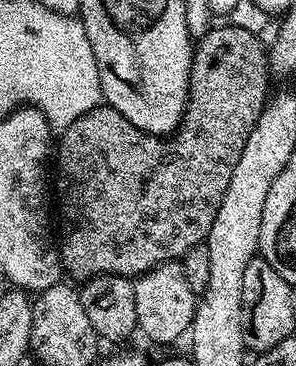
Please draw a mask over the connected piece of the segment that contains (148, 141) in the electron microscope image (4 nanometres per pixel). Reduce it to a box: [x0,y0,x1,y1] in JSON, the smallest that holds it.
[54,24,270,280]

